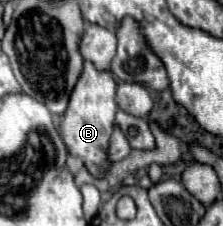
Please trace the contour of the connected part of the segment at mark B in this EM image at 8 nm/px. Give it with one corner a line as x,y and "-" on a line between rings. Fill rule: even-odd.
85,61
83,73
71,93
69,107
61,119
61,137
69,149
69,153
79,157
93,177
103,177
109,171
107,149
109,137
113,131
117,103
115,103
115,79
109,71
97,71
93,63

